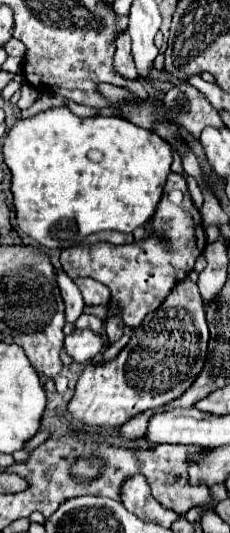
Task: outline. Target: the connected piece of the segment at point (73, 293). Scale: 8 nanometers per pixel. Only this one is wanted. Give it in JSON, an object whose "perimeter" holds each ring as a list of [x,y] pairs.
{"perimeter":[[[57,270],[57,284],[61,288],[61,296],[65,302],[65,322],[75,324],[75,320],[83,314],[83,308],[85,308],[83,296],[75,286],[75,282],[67,278],[67,274],[63,274],[63,270]]]}

